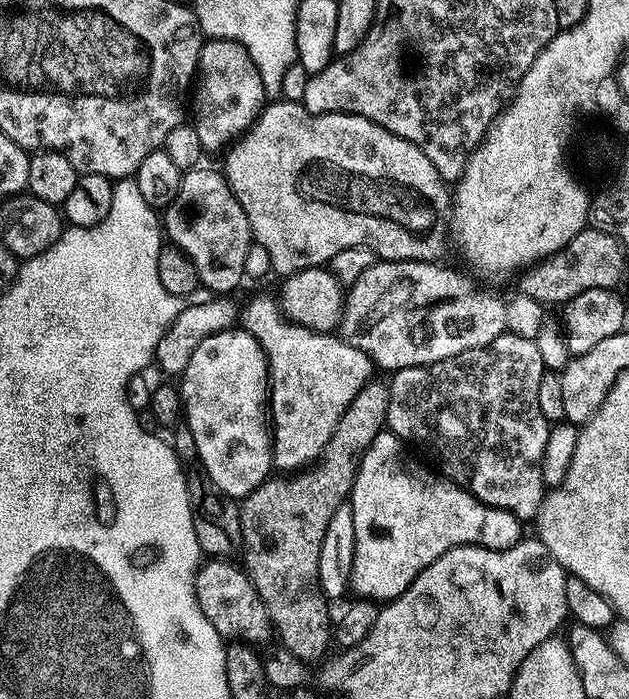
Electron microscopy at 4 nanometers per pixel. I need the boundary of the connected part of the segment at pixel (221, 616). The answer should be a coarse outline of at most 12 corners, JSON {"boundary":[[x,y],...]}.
{"boundary":[[201,563],[196,597],[220,636],[270,636],[268,611],[243,567]]}

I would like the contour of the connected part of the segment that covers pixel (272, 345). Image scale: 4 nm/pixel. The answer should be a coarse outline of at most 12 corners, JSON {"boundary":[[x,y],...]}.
{"boundary":[[256,296],[238,324],[268,359],[272,462],[319,461],[374,372],[339,335]]}

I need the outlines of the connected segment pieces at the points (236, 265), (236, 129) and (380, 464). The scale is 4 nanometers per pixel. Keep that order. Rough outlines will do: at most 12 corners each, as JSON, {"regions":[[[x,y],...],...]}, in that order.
{"regions":[[[223,171],[180,177],[162,212],[167,239],[201,285],[246,280],[252,227]],[[207,39],[190,92],[206,144],[255,123],[264,83],[246,48]],[[382,431],[358,466],[351,591],[387,602],[442,554],[522,539],[513,512]]]}

